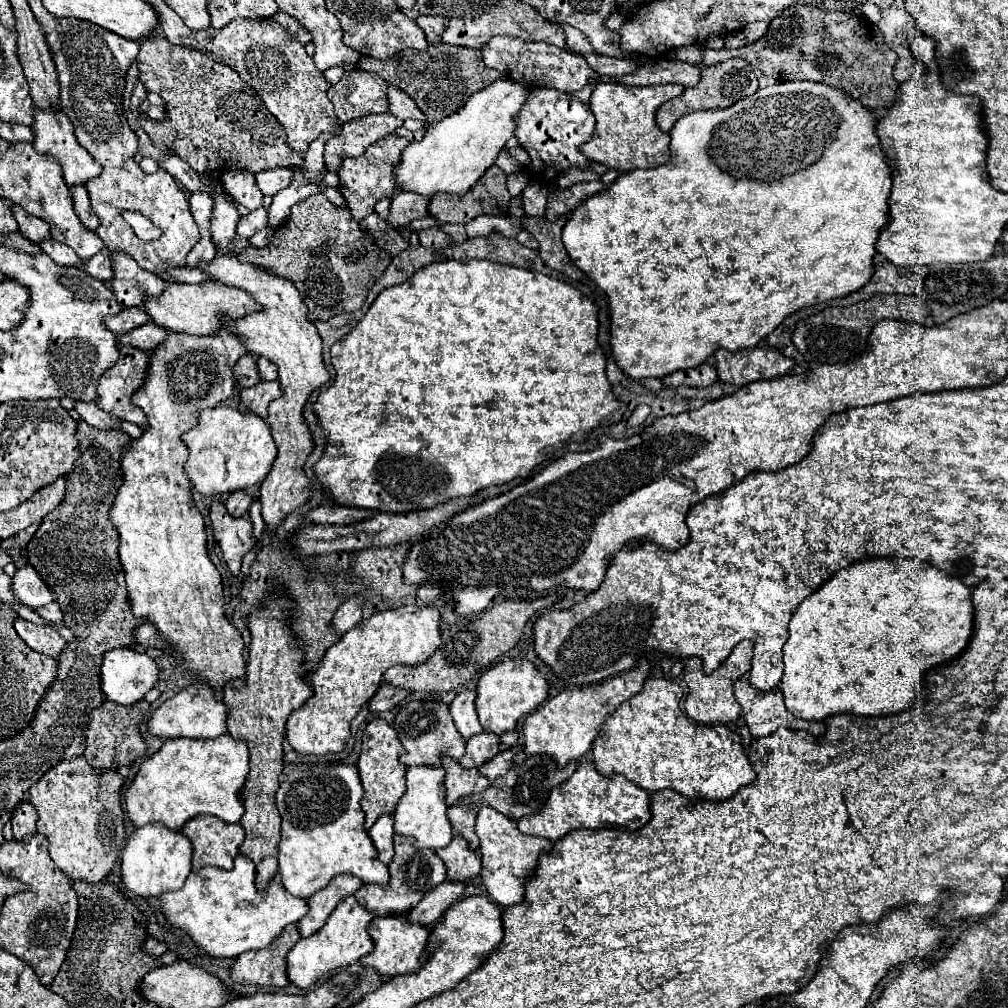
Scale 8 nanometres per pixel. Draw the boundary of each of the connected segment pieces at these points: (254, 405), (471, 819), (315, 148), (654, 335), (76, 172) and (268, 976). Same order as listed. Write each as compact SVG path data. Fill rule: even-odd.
M260 382L252 388L238 388L240 390L240 402L260 418L268 416L268 404L282 396L280 382Z
M520 746L498 752L492 760L488 760L480 766L480 774L490 780L490 788L486 788L480 794L470 794L470 796L458 800L458 804L450 806L448 808L448 820L450 820L452 828L456 830L456 834L466 838L470 848L476 850L478 848L478 838L476 838L476 832L474 832L474 822L476 822L478 810L482 806L490 806L490 808L502 812L504 816L508 816L512 820L520 820L522 816L540 812L540 808L544 806L544 802L550 796L550 790L554 786L566 782L574 774L578 764L580 764L580 760L574 760L574 764L566 764L564 768L560 768L558 762L552 756L548 756L548 754L528 756Z
M320 136L318 140L314 140L310 144L310 148L304 154L304 162L302 162L302 172L304 178L308 182L316 182L318 174L324 170L324 144L330 140L330 136Z
M778 82L774 86L760 88L752 96L728 108L698 110L682 116L670 132L672 156L668 164L652 170L622 172L606 192L594 194L582 206L574 208L568 224L564 226L562 242L572 262L586 272L610 300L610 346L618 368L634 380L660 378L676 370L696 368L718 348L754 348L760 340L774 332L786 316L800 308L844 298L860 290L874 272L876 242L888 224L888 196L892 188L890 166L880 148L876 124L878 120L874 112L862 106L842 88L816 82Z
M36 110L36 122L32 124L32 132L34 132L34 148L40 154L50 154L58 160L58 164L62 166L62 174L64 174L64 182L66 186L76 186L76 184L86 184L92 178L102 174L102 164L98 164L88 150L84 150L72 130L70 120L66 118L64 112L38 112Z
M290 924L266 948L242 952L232 966L232 980L256 986L288 986L286 954L300 938L298 926Z

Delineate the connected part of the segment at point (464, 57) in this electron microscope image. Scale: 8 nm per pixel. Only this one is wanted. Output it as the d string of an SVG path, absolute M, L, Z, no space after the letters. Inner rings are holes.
M444 42L430 44L422 52L398 52L394 60L370 60L370 56L362 56L358 60L358 70L374 72L382 76L388 84L396 86L398 90L412 96L412 100L418 104L418 108L426 114L430 122L440 122L442 118L454 114L460 110L466 100L480 88L490 86L498 78L506 78L506 74L484 68L482 56L478 50L462 48L462 46L450 46Z

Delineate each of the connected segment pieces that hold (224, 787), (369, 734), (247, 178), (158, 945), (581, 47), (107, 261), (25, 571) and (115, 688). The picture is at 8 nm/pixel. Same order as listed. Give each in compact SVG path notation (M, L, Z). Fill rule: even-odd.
M222 734L218 738L194 740L194 738L168 738L162 748L146 758L134 778L134 782L126 788L126 808L128 818L138 828L146 822L160 822L170 830L180 830L190 818L198 814L210 814L220 818L222 822L234 824L240 822L244 814L244 804L240 798L244 780L248 774L248 746L246 740L236 740L230 734Z
M374 718L364 732L362 740L362 754L358 758L358 770L360 770L360 780L364 786L364 798L362 798L362 810L366 814L366 824L364 828L370 830L374 822L384 816L384 814L394 814L398 800L404 794L404 772L406 766L398 760L400 754L404 752L396 730L382 718Z
M226 170L220 178L222 186L248 210L254 210L262 202L262 192L256 186L256 178L248 170Z
M148 938L142 946L142 951L155 957L161 956L167 951L165 942L158 941L155 938Z
M558 24L564 32L566 32L566 44L568 44L568 48L575 53L584 54L595 52L586 36L580 32L580 30L568 26L568 24Z
M106 248L102 252L98 252L98 256L92 256L86 264L82 264L82 268L84 268L84 272L88 272L90 276L94 276L96 280L102 280L102 282L114 278L112 258Z
M30 564L16 572L16 576L12 578L12 586L22 604L30 608L40 608L56 600L56 594L46 586L46 582L38 576L38 572L34 572Z
M110 650L102 662L102 692L106 700L134 704L158 684L158 664L136 650Z

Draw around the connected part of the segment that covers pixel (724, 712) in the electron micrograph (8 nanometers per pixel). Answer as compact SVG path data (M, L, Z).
M742 640L742 642L748 642L748 644L738 644L738 650L726 662L722 662L722 666L712 674L702 672L702 660L696 656L690 656L684 662L684 682L688 684L688 690L690 690L690 694L684 702L684 708L692 720L696 720L700 724L714 724L714 722L726 724L726 722L736 720L740 716L740 704L736 702L736 698L732 694L732 684L744 672L750 670L752 650L754 650L754 642L750 642L750 640Z

